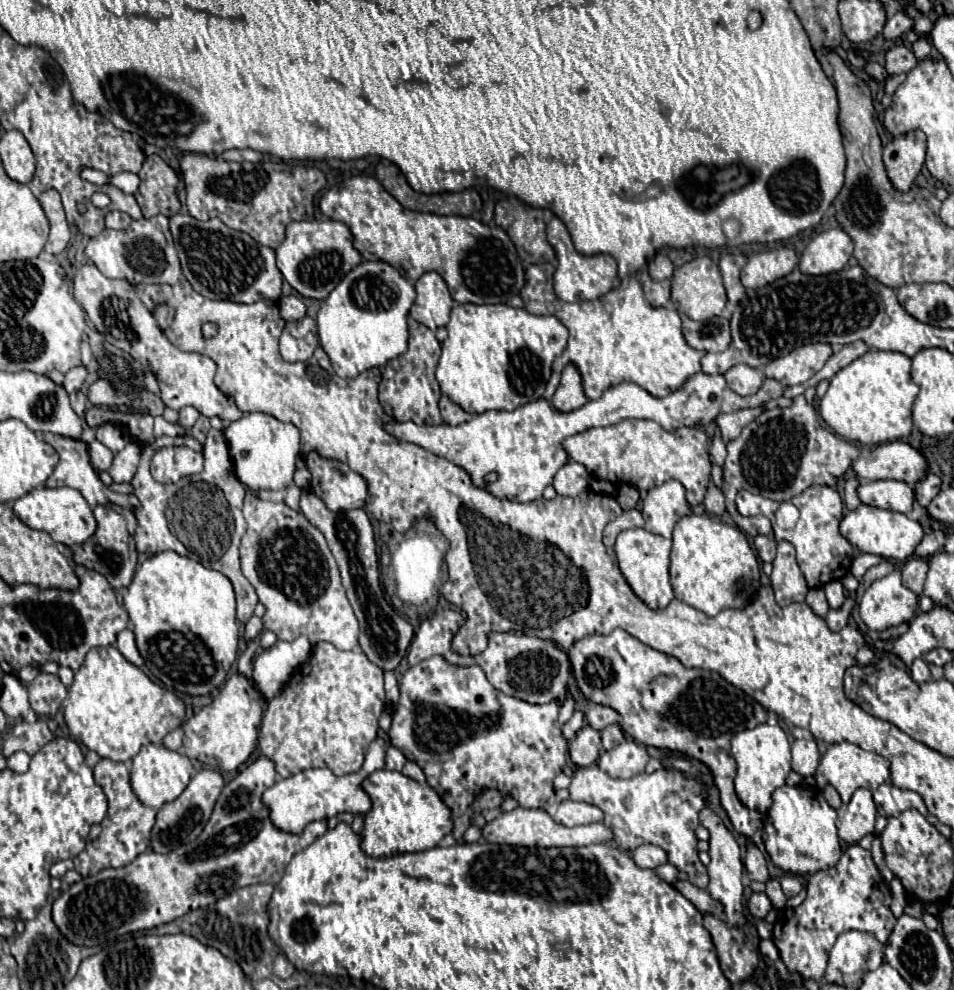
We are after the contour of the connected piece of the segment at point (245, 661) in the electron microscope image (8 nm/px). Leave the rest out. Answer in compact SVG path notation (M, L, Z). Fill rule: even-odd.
M260 637L250 639L246 651L244 651L244 653L240 655L240 659L238 659L238 671L240 671L244 677L248 677L248 679L252 679L252 659L254 659L258 647L260 647Z

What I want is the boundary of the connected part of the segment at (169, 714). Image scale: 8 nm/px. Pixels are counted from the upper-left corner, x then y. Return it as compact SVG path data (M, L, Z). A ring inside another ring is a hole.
M108 645L108 647L96 647L90 649L86 655L84 665L76 671L74 683L68 689L68 705L64 709L64 721L70 729L70 733L84 743L90 751L96 751L100 757L112 759L112 761L130 761L138 749L146 743L160 745L162 739L184 721L184 703L170 691L156 685L144 671L140 671L136 665L126 661L122 653Z

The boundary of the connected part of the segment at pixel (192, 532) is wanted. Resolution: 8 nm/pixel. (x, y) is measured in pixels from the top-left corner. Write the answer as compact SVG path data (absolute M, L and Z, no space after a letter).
M210 429L203 451L204 467L202 473L180 479L180 483L158 483L150 475L150 445L142 447L142 459L134 479L130 481L134 487L134 495L140 501L140 507L134 509L138 527L134 534L135 546L140 553L156 555L162 551L176 551L188 559L200 561L208 569L216 569L224 573L236 593L238 619L246 623L254 615L254 607L258 603L254 587L240 571L238 545L240 537L246 531L246 521L242 517L242 501L246 495L244 485L234 475L234 467L228 455L228 443L224 433L218 429Z

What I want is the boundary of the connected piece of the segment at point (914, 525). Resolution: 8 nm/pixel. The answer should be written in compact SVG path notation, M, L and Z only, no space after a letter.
M864 503L856 511L846 513L846 517L840 523L840 533L862 553L874 553L890 561L906 561L908 557L912 557L924 537L922 525L918 521L908 519L904 513L878 509Z

